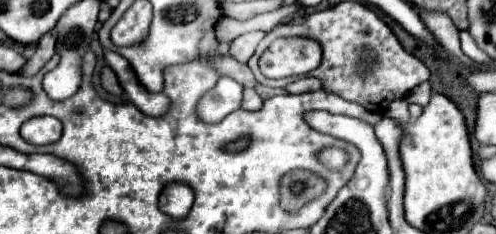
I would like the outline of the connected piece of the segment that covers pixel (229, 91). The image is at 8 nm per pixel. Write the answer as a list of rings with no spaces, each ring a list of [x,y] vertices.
[[[221,76],[217,86],[199,102],[199,118],[205,122],[221,122],[229,112],[237,110],[243,100],[243,86],[229,76]]]

